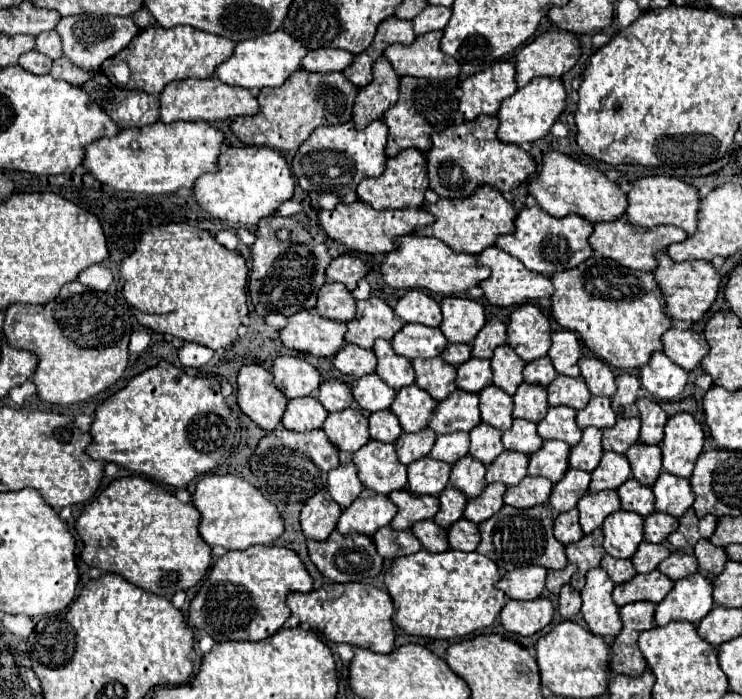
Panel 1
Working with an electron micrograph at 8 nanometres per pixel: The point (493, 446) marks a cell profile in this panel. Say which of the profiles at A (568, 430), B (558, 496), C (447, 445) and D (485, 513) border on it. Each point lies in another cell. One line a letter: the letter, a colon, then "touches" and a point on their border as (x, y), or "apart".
A: apart
B: apart
C: touches (469, 442)
D: apart

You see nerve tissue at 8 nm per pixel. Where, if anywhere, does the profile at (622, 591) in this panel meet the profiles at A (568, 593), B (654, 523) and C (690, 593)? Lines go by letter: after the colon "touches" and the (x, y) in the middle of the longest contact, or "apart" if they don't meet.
A: apart
B: apart
C: touches (667, 594)

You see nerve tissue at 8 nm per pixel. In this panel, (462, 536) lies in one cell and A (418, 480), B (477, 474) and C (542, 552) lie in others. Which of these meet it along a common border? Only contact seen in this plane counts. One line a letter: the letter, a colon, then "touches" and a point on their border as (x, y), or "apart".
A: apart
B: apart
C: touches (480, 536)

